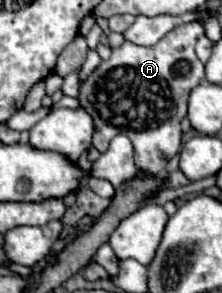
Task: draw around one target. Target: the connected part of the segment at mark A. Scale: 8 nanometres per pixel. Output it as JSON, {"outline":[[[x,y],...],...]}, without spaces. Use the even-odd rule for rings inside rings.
{"outline":[[[190,23],[188,27],[172,29],[152,47],[126,41],[124,47],[112,49],[112,57],[102,61],[82,83],[78,101],[94,119],[96,131],[92,145],[100,153],[108,149],[114,135],[124,133],[134,143],[136,167],[152,175],[164,175],[168,159],[182,145],[180,121],[186,115],[188,95],[206,79],[204,65],[194,53],[194,45],[202,35],[202,23]]]}

